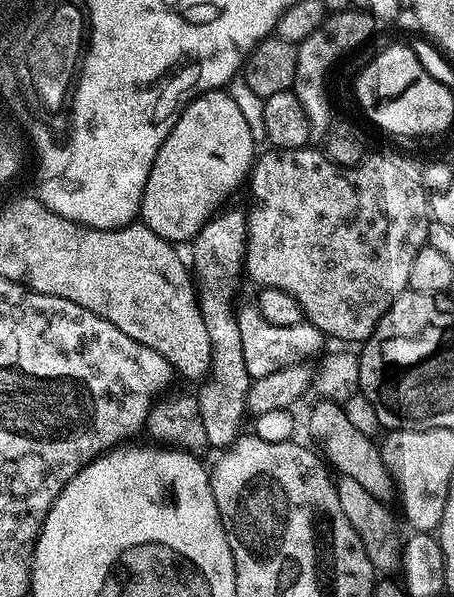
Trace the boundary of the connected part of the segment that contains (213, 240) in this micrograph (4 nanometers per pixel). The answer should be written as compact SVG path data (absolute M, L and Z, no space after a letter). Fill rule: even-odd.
M229 209L221 210L219 213L212 216L212 220L200 230L196 236L190 240L190 248L192 247L192 259L190 258L190 270L194 276L194 282L196 285L196 293L200 301L200 312L202 313L202 321L206 321L206 334L210 337L210 349L212 350L212 356L210 357L210 365L207 375L204 376L202 382L199 384L200 391L195 392L196 400L198 401L198 409L200 410L200 416L202 417L202 425L206 428L206 437L208 438L208 446L212 449L227 449L236 442L238 436L241 434L242 428L240 426L244 423L244 415L246 416L246 410L248 408L248 390L252 384L252 379L248 376L248 370L246 369L246 357L242 353L242 333L240 332L240 316L238 314L238 306L236 307L236 294L240 291L240 275L242 279L242 270L244 266L244 256L246 254L246 246L248 243L248 224L246 215L243 210L241 211L228 211Z

